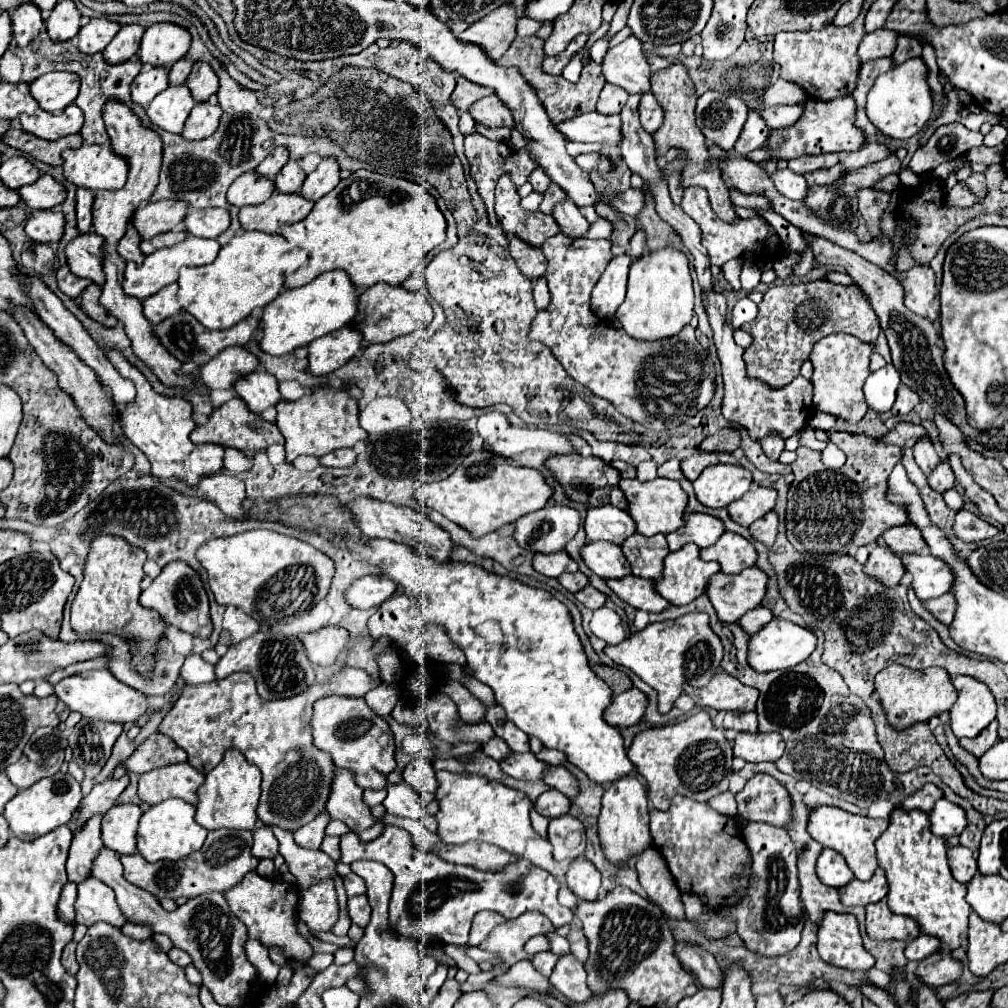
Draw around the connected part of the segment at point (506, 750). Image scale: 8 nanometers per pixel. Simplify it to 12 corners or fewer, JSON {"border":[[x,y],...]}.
{"border":[[494,736],[486,742],[484,752],[494,760],[506,760],[514,752]]}

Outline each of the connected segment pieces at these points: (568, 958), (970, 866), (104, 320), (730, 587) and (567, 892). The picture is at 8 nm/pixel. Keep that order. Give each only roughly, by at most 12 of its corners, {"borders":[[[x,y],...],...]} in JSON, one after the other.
{"borders":[[[572,952],[558,956],[550,984],[568,1000],[588,1000],[586,968]],[[964,846],[948,850],[956,880],[968,884],[978,872],[972,850]],[[90,284],[80,294],[82,310],[104,326],[116,326],[98,298],[100,286]],[[758,566],[714,574],[706,594],[722,622],[738,622],[766,596]],[[562,882],[558,900],[568,906],[576,908],[578,898],[576,894]]]}

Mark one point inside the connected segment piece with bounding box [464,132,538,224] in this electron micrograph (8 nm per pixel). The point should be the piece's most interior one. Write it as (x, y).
(489, 159)

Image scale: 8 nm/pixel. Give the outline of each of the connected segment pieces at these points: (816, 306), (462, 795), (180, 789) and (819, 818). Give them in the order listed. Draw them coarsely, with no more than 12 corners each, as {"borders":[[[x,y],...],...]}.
{"borders":[[[780,284],[758,316],[748,374],[790,384],[832,332],[870,344],[880,320],[856,284]],[[440,770],[438,836],[518,856],[534,804],[524,792]],[[190,764],[144,772],[138,796],[150,806],[166,798],[196,804],[204,774]],[[834,806],[810,814],[808,832],[840,852],[856,878],[878,868],[874,842],[888,820]]]}

